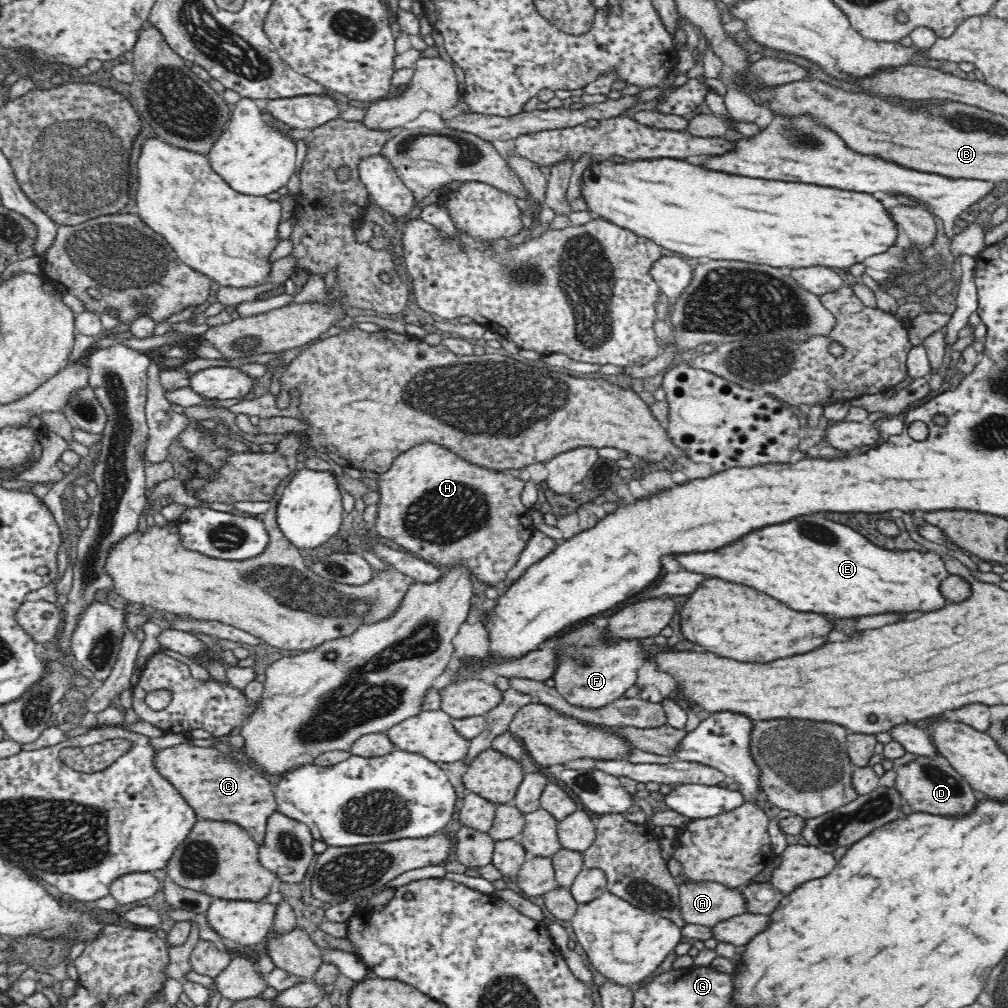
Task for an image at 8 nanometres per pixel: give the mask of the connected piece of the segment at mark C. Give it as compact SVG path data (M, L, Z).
M179 744L158 751L155 757L157 771L180 791L183 799L196 810L196 814L200 818L239 824L258 844L262 844L264 834L266 834L266 820L272 812L277 810L272 784L264 777L264 773L258 772L256 768L246 762L235 760L230 754L218 750L216 747Z

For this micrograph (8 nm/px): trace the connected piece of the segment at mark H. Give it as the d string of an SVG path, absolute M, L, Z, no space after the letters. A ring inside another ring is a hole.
M422 442L416 444L412 448L408 448L406 452L402 452L392 460L390 468L386 472L378 474L378 480L372 481L373 488L380 495L380 502L378 502L378 516L375 521L376 533L382 538L388 538L392 543L396 543L399 547L406 549L409 554L416 555L420 559L431 563L432 565L442 565L447 567L464 567L470 571L470 575L474 575L476 580L484 583L487 586L494 587L499 582L506 578L507 572L512 570L520 560L520 554L524 552L528 542L530 542L533 532L536 530L533 525L533 520L529 515L529 508L526 508L521 502L521 496L525 483L511 474L511 470L492 470L484 466L477 466L473 462L468 462L460 458L455 452L449 450L441 444L435 442Z

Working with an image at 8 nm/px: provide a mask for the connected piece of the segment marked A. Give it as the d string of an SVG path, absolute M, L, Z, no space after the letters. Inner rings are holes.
M688 881L679 886L682 918L688 924L716 926L719 922L747 912L747 900L740 888L728 888L712 881Z

